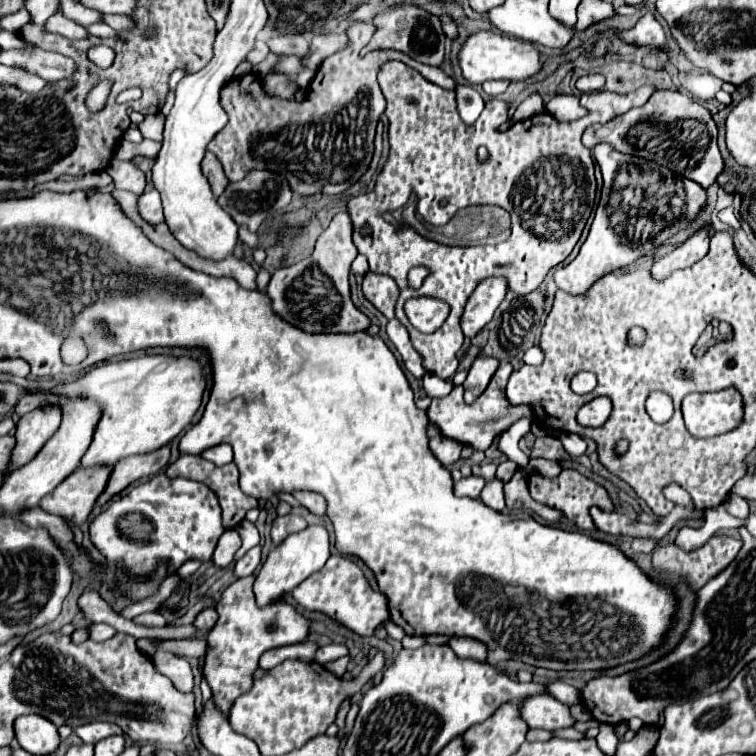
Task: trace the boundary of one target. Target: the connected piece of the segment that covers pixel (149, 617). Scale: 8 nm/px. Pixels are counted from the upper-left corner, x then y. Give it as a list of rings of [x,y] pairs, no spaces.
[[[150,612],[150,614],[142,614],[142,616],[136,616],[134,622],[138,624],[146,624],[146,626],[166,626],[166,618],[162,614],[156,614],[156,612]]]

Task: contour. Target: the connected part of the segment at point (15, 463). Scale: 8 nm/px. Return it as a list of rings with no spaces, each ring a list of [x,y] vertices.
[[[50,406],[50,408],[40,408],[34,412],[28,412],[20,418],[16,426],[16,448],[14,448],[14,458],[12,458],[12,470],[24,466],[30,462],[42,444],[58,430],[60,424],[60,408]]]

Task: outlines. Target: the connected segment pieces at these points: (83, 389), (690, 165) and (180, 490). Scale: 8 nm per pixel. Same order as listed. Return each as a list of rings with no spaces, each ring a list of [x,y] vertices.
[[[154,354],[96,366],[84,378],[54,388],[52,394],[86,394],[102,404],[102,418],[94,440],[82,458],[82,466],[88,468],[96,464],[114,466],[126,456],[154,452],[168,444],[192,422],[204,388],[206,376],[198,360]]]
[[[656,90],[642,108],[634,108],[622,114],[620,118],[610,120],[608,124],[588,126],[582,136],[582,142],[590,150],[596,144],[606,142],[614,146],[614,150],[662,162],[662,166],[670,168],[674,174],[694,180],[696,184],[708,190],[724,168],[716,138],[718,128],[710,112],[702,104],[694,102],[678,90]]]
[[[158,474],[144,484],[138,484],[90,522],[90,542],[94,548],[100,550],[108,564],[122,564],[134,576],[152,576],[160,562],[166,562],[168,574],[174,574],[188,560],[208,562],[222,532],[222,512],[216,494],[202,482],[190,478],[172,480],[166,474]]]

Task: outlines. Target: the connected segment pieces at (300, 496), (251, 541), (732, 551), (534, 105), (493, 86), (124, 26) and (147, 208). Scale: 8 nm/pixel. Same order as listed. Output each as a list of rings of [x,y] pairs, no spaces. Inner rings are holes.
[[[296,490],[296,492],[292,492],[292,496],[294,496],[302,506],[306,506],[312,514],[324,516],[324,512],[326,512],[326,502],[324,502],[324,498],[322,498],[320,494],[316,494],[316,492],[306,492],[306,490]]]
[[[244,519],[237,526],[237,531],[241,537],[242,545],[238,552],[236,552],[236,556],[234,556],[234,562],[240,560],[250,548],[260,543],[260,535],[254,523]]]
[[[720,534],[712,536],[704,546],[700,546],[700,548],[696,548],[696,550],[692,550],[692,552],[684,552],[684,550],[678,548],[676,544],[660,546],[660,548],[654,550],[652,565],[654,569],[679,574],[684,580],[689,582],[693,590],[698,591],[710,578],[714,578],[714,574],[718,574],[720,570],[724,570],[724,568],[736,558],[740,546],[742,546],[740,540],[730,538],[730,536],[720,536]]]
[[[538,94],[528,96],[520,108],[524,108],[524,120],[534,116],[534,114],[542,114],[544,112],[544,104],[542,104],[542,98]]]
[[[494,80],[494,82],[484,82],[484,84],[482,84],[482,90],[484,90],[490,98],[500,96],[506,88],[508,88],[508,82],[500,82],[500,80],[498,80],[498,82]]]
[[[104,14],[102,20],[104,20],[104,24],[112,26],[114,30],[120,30],[120,32],[134,28],[134,22],[129,16],[124,14]]]
[[[158,190],[144,192],[144,194],[138,198],[138,214],[140,214],[142,220],[146,220],[146,222],[150,222],[150,224],[160,224],[160,222],[164,222]]]

